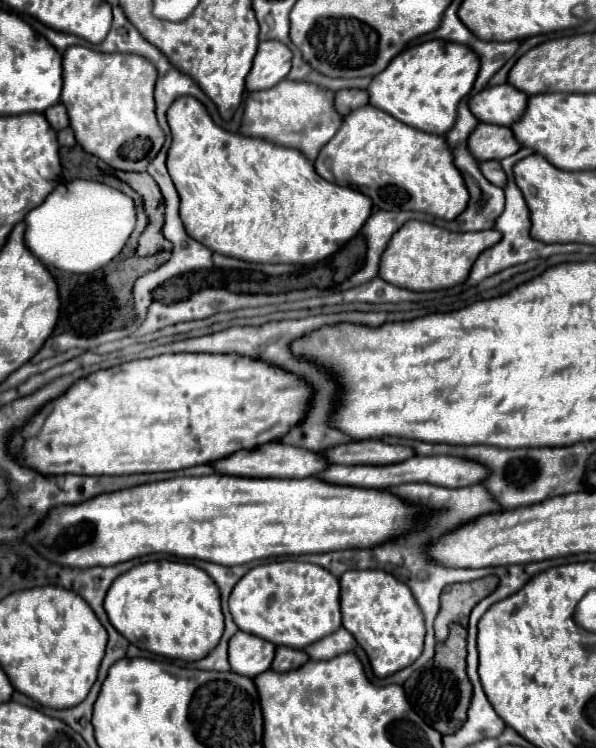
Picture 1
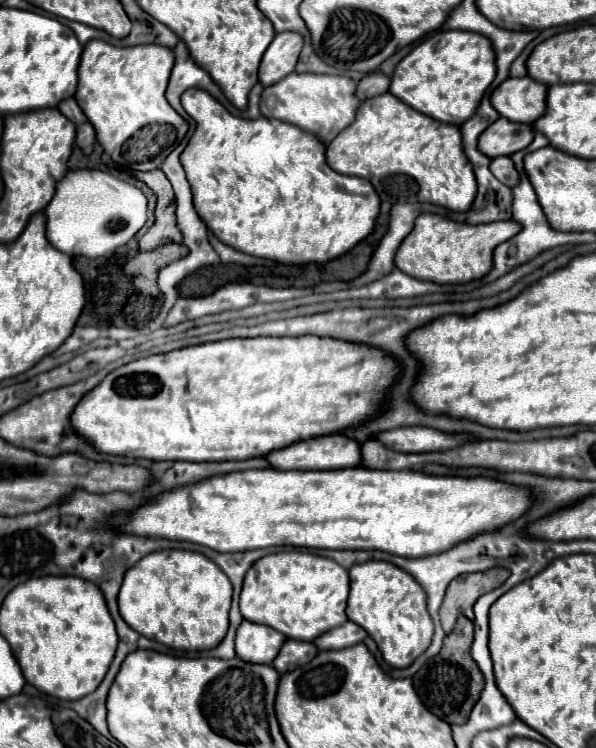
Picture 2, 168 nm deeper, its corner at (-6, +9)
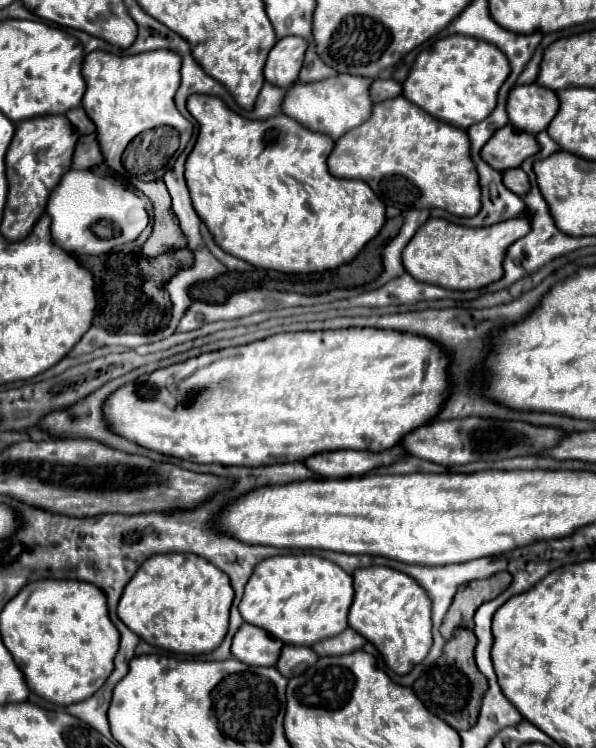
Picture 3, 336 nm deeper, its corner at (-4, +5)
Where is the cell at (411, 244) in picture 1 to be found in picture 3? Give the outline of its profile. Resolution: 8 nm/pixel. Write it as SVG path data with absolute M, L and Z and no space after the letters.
M517 217L515 221L503 221L503 225L489 225L483 229L455 225L447 219L429 219L417 229L415 237L403 249L403 267L411 277L423 283L453 291L481 289L503 277L501 263L505 249L525 237L529 229L531 225L527 217Z

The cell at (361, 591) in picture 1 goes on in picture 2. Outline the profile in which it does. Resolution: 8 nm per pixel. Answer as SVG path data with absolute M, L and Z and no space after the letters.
M385 561L353 565L349 569L349 577L351 593L347 601L347 617L373 637L383 653L383 659L391 667L409 667L431 645L433 637L433 621L427 613L425 591L409 573Z

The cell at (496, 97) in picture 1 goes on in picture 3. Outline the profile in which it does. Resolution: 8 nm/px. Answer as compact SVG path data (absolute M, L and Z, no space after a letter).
M535 83L517 85L511 89L507 97L507 115L511 127L523 129L533 135L547 129L557 109L559 99L555 91L539 87Z

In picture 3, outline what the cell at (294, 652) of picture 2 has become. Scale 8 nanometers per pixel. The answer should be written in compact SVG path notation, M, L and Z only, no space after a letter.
M285 645L283 653L277 661L277 669L279 673L283 673L283 677L293 677L293 669L301 663L305 665L313 665L317 661L317 653L311 647L303 647L303 645Z

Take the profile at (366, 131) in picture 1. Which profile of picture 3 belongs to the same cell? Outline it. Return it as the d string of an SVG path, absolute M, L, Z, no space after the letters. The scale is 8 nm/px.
M405 97L375 103L371 117L363 125L347 131L335 141L335 147L327 159L327 167L335 177L365 181L385 205L393 205L397 209L439 207L459 217L473 217L479 213L479 179L469 155L467 133L459 127L441 123L417 105L409 103Z

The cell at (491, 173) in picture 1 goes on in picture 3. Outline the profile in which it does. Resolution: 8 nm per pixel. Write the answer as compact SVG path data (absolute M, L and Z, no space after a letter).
M507 169L503 171L503 185L513 191L515 195L525 195L529 191L529 179L523 169Z

